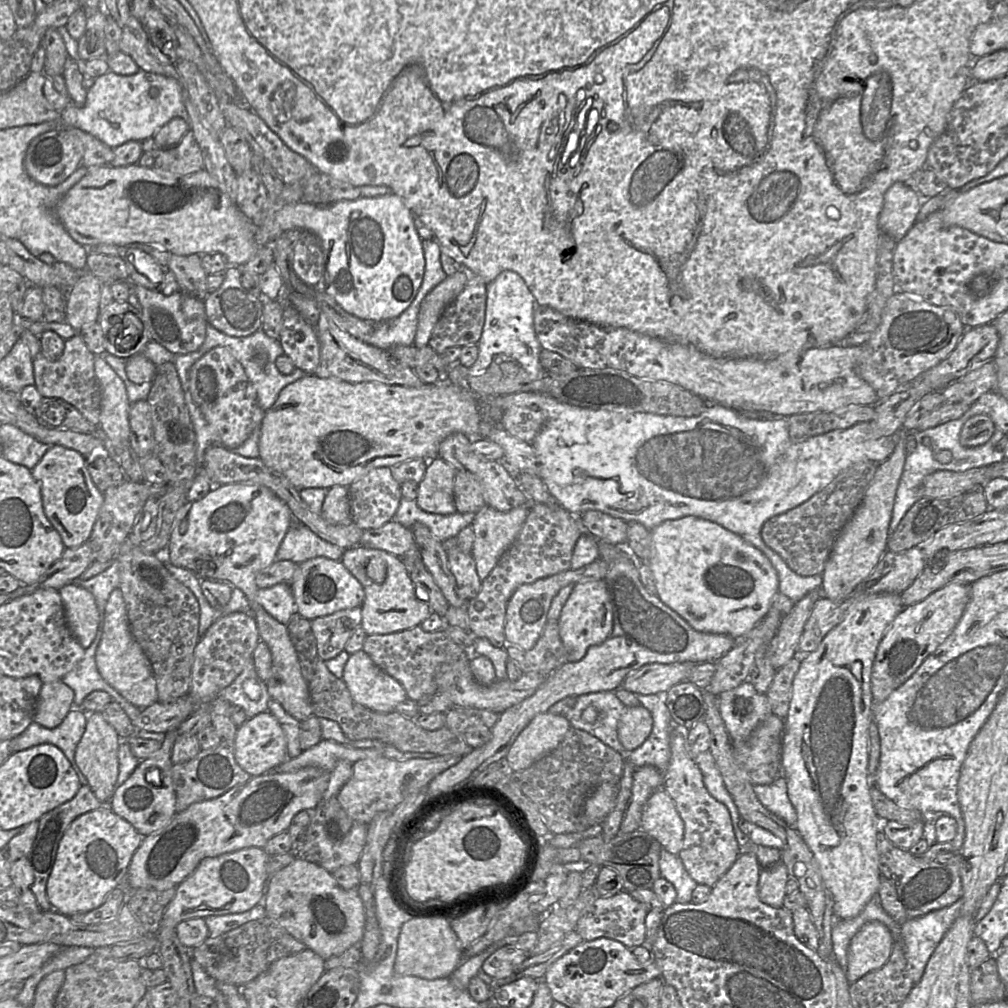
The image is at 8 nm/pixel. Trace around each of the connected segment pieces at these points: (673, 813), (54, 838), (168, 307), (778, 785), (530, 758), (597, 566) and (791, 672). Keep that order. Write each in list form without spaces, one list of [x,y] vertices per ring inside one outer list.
[[[660,788],[644,805],[640,829],[655,838],[668,852],[678,854],[684,840],[684,822],[671,796]]]
[[[88,784],[81,785],[76,795],[71,800],[45,813],[38,820],[38,831],[32,844],[32,848],[28,854],[28,860],[34,874],[32,890],[36,896],[37,904],[42,911],[48,911],[52,909],[52,906],[47,898],[47,881],[55,862],[59,842],[65,831],[70,826],[70,824],[82,814],[102,807],[110,808],[108,803],[109,802],[100,802]]]
[[[130,281],[129,283],[131,285],[131,292],[137,296],[140,302],[141,314],[150,326],[151,340],[159,343],[175,355],[188,354],[198,350],[201,347],[206,337],[206,328],[208,325],[207,319],[196,318],[193,320],[188,320],[183,315],[181,310],[181,297],[183,293],[181,291],[177,291],[174,294],[166,296],[161,291],[151,290],[144,286],[133,284]]]
[[[782,776],[768,785],[754,785],[754,791],[767,810],[795,828],[797,814],[788,797],[785,777]]]
[[[550,712],[536,715],[518,735],[504,758],[510,770],[525,770],[553,752],[570,727],[563,715]]]
[[[598,558],[580,569],[569,569],[549,577],[539,579],[533,583],[519,586],[507,603],[504,625],[506,642],[524,650],[533,648],[547,623],[548,611],[556,594],[563,587],[570,584],[592,580],[604,580],[607,569],[607,564],[602,559]]]
[[[793,657],[783,667],[777,670],[767,692],[772,713],[785,719],[792,698],[793,680],[799,670],[801,659]]]

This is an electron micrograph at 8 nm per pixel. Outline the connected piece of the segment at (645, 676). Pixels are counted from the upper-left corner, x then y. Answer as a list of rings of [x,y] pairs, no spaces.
[[[697,662],[652,663],[630,673],[621,688],[633,694],[657,694],[667,692],[672,686],[687,681]]]

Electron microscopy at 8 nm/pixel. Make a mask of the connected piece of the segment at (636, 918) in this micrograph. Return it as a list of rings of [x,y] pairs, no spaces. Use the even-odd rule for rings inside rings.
[[[621,890],[615,895],[597,898],[581,915],[575,930],[584,941],[606,937],[617,940],[632,950],[646,943],[646,915],[646,906],[634,899],[629,892]]]

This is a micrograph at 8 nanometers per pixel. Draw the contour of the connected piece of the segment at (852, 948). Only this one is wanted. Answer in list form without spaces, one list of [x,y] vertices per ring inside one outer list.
[[[879,921],[864,924],[850,942],[846,968],[849,983],[881,968],[890,957],[893,944],[894,936],[885,924]]]

